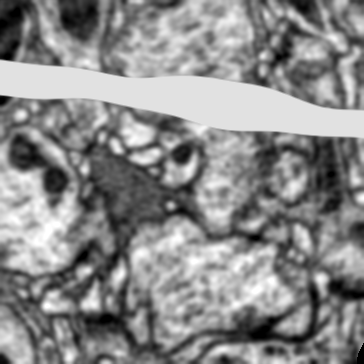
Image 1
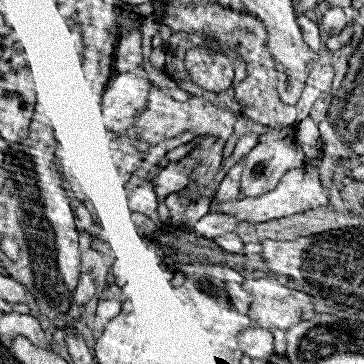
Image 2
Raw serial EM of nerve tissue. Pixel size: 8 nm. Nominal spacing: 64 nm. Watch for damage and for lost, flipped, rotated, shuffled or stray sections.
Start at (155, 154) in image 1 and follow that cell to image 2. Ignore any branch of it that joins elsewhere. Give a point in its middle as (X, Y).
(228, 185)

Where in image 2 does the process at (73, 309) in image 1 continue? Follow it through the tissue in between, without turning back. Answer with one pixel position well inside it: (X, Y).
(77, 350)

